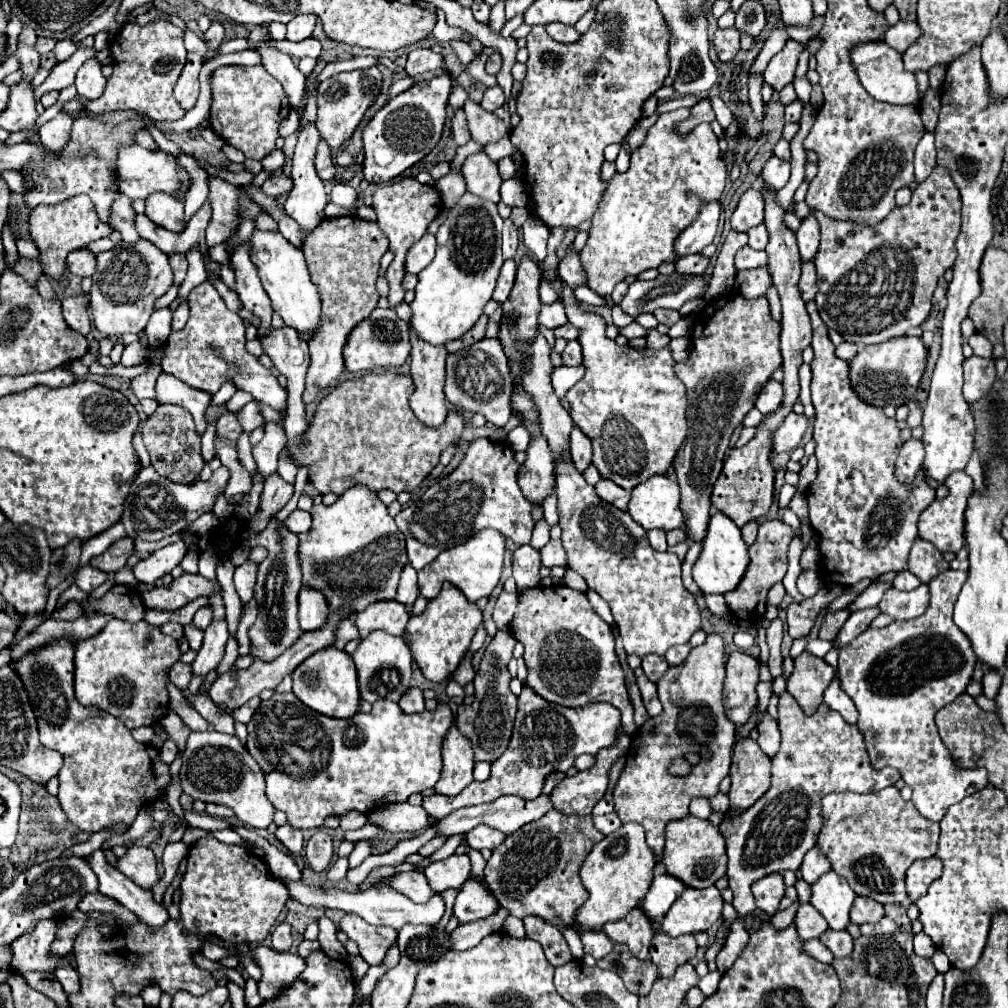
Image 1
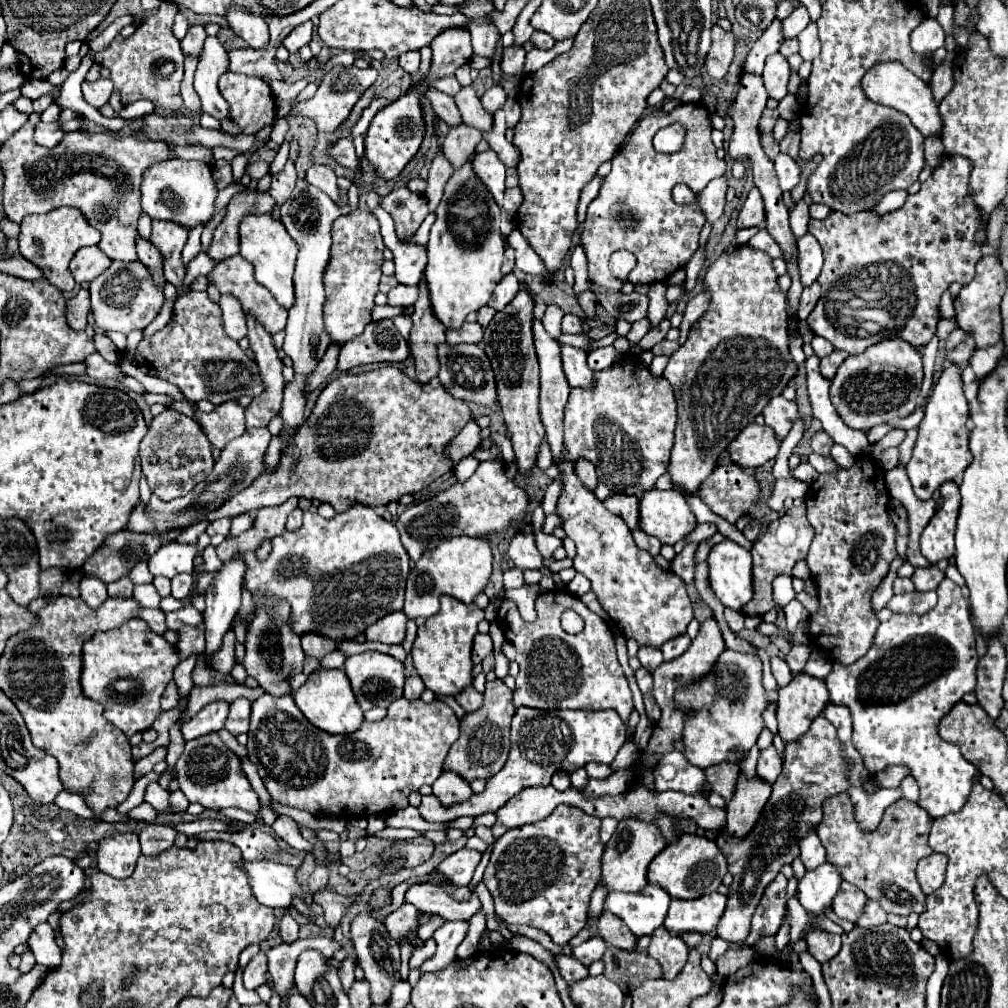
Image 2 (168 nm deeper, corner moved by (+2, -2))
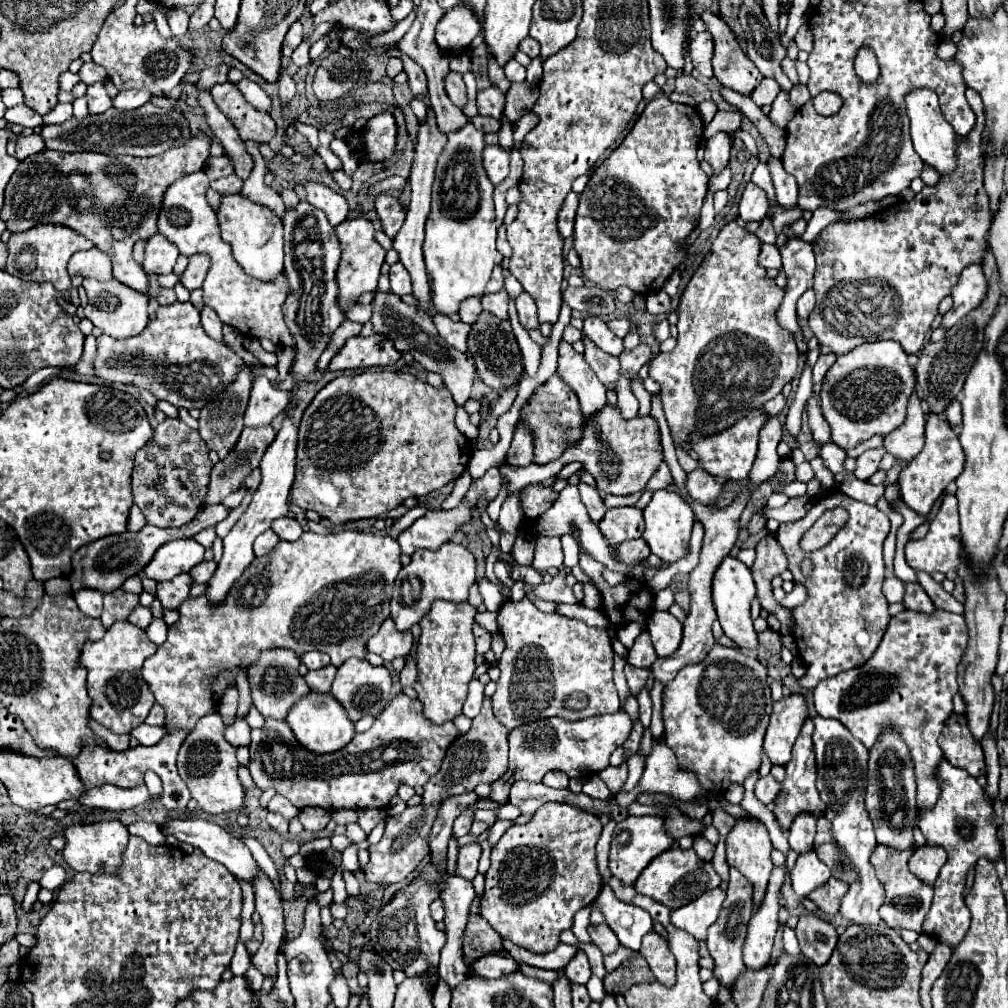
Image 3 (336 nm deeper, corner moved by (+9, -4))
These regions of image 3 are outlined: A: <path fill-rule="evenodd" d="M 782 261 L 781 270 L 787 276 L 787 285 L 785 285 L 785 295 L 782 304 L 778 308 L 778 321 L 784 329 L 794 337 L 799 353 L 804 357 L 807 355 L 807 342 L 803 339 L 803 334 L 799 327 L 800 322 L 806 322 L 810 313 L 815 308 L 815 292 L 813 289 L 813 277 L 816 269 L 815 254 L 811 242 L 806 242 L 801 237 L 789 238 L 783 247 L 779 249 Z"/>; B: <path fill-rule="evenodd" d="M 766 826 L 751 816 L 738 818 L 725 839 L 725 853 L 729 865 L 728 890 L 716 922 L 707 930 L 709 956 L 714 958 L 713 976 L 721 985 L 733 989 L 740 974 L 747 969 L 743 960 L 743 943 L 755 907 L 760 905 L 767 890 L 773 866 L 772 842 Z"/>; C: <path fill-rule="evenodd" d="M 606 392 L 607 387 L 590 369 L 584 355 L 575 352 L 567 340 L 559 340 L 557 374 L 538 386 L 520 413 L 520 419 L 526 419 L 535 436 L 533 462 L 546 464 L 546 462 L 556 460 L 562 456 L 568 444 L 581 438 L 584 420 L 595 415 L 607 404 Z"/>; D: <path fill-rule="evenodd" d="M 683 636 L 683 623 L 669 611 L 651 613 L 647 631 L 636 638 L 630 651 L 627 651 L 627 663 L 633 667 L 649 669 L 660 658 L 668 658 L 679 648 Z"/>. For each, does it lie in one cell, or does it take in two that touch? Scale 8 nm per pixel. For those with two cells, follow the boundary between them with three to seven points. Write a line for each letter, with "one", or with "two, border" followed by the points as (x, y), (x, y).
A: two, border (812, 289), (809, 288), (796, 301), (795, 312), (798, 320)
B: two, border (729, 867), (733, 865), (753, 886), (752, 899), (755, 906)
C: two, border (557, 374), (573, 391), (579, 403), (580, 411), (585, 418)
D: two, border (648, 631), (652, 647), (659, 656)

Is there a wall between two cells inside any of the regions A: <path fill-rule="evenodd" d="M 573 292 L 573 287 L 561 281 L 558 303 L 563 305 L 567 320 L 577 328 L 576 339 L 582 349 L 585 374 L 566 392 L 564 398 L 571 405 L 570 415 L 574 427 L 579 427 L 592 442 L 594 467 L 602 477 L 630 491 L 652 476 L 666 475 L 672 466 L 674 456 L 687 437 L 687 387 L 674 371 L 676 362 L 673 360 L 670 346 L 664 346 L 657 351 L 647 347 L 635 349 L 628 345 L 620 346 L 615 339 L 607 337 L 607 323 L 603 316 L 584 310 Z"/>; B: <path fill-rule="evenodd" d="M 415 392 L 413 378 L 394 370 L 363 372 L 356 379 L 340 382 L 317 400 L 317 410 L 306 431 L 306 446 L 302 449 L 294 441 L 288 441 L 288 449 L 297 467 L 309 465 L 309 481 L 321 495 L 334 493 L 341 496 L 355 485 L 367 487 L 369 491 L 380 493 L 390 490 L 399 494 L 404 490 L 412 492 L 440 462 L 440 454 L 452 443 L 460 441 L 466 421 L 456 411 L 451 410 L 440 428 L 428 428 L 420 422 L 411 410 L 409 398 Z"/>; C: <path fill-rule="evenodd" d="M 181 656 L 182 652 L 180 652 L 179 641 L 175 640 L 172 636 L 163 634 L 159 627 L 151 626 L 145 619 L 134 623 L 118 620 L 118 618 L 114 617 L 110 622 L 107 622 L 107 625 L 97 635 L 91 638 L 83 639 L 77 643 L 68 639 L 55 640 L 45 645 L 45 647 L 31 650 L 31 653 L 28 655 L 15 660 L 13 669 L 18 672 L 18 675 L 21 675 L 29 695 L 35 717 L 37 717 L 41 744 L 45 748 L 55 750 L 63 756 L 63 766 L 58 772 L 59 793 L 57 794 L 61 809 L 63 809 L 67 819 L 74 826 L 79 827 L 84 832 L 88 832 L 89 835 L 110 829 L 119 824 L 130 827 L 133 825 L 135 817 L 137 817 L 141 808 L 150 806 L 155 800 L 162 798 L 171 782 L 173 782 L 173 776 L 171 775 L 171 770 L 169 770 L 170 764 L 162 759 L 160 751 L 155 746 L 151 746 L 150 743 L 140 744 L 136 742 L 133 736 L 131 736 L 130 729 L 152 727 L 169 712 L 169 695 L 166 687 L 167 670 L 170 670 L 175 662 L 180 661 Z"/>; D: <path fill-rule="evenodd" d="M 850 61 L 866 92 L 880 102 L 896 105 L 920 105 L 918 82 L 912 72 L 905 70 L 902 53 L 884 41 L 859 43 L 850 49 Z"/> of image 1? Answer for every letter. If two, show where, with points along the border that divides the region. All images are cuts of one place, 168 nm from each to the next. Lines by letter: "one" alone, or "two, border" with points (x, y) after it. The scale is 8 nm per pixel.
A: one
B: one
C: two, border (74, 643), (74, 697), (82, 705), (93, 706), (114, 715), (129, 729)
D: one

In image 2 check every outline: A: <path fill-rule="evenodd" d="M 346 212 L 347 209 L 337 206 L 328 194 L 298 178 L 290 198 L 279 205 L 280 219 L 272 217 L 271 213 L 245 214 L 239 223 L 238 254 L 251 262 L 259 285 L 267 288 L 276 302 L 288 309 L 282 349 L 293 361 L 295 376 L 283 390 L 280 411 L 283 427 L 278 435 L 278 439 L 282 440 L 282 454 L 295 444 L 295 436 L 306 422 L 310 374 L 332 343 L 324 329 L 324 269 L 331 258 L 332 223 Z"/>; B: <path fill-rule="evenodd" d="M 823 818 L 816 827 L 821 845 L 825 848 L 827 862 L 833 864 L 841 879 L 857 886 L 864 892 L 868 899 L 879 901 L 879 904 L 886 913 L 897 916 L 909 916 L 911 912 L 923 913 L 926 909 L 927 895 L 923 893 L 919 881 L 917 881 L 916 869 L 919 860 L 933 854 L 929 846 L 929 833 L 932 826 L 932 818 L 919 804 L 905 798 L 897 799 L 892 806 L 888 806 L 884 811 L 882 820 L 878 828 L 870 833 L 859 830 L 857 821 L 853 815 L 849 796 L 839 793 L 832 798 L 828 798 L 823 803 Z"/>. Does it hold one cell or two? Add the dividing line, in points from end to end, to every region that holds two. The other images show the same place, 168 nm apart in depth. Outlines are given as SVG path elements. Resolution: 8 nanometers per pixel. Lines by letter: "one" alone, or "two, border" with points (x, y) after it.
A: two, border (280, 219), (297, 247), (292, 276), (294, 299), (289, 309)
B: one

